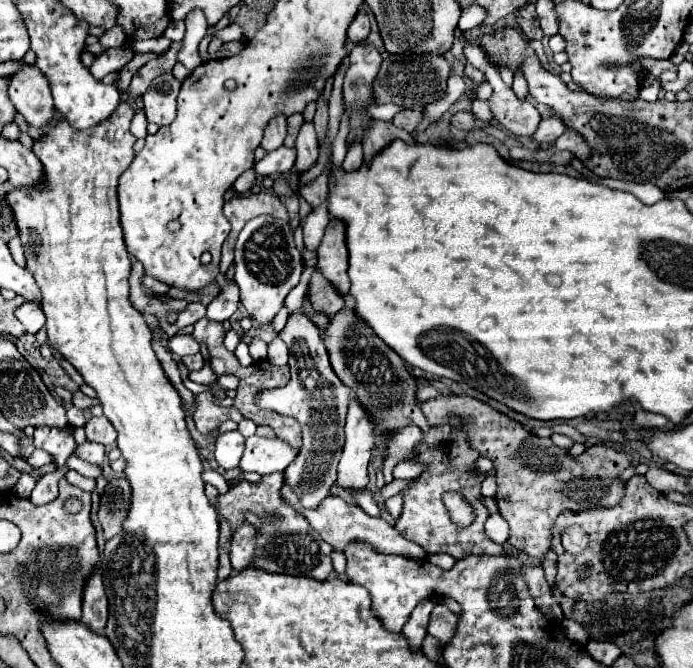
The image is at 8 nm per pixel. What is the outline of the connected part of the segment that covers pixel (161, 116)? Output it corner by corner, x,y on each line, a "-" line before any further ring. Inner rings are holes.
165,73
153,79
153,83
143,95
147,121
157,125
169,125
175,119
175,99
177,99
179,87
181,87
181,81
177,81
171,73

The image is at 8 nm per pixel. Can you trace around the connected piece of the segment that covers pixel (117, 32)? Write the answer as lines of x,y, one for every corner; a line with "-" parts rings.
115,25
104,33
99,42
105,49
110,49
122,47
125,44
126,39
122,27

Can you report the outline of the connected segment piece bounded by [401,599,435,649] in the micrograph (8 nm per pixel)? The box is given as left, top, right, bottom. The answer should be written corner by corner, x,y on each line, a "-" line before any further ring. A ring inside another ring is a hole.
425,599
421,601
415,611
411,613
409,621
405,623
403,627
403,637
407,637
407,643
411,645
411,649
421,649
421,643
427,635
427,625
429,625
429,617
431,617
431,611
435,607
435,601
433,599

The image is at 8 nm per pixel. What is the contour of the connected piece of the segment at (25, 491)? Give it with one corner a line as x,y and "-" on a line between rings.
23,473
23,475
19,477
19,481
17,481
17,485
13,487
13,491
15,491
19,497
29,497
39,479
41,479
41,477
35,477
35,475
31,475
31,473

